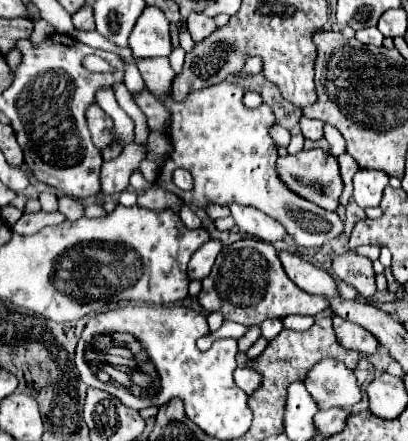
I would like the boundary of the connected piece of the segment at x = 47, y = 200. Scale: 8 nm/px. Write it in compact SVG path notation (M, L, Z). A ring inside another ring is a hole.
M41 193L39 201L41 201L41 209L43 211L47 211L47 213L57 211L57 195L53 195L53 193Z

